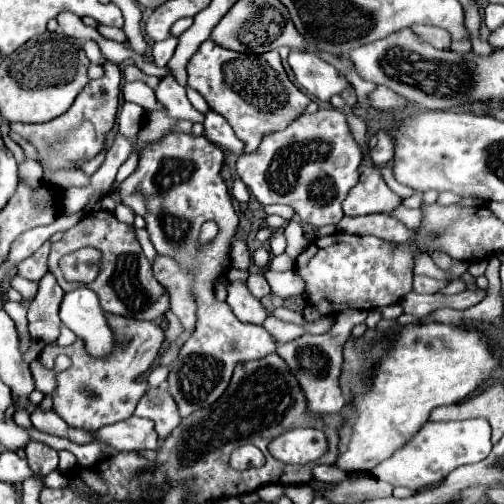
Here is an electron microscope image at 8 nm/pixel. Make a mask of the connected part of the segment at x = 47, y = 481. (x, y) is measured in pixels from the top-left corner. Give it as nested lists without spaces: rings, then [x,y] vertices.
[[[58,470],[48,474],[48,477],[44,477],[44,485],[50,488],[64,488],[68,485],[68,479],[65,475],[60,474]]]

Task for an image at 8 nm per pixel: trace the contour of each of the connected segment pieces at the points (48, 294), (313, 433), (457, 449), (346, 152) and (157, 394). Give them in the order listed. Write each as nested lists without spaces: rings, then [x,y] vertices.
[[[46,273],[38,281],[38,293],[28,307],[28,323],[30,323],[28,327],[32,339],[44,343],[54,343],[58,339],[60,325],[62,325],[58,317],[58,309],[62,297],[64,297],[62,287],[56,283],[54,275]]]
[[[296,427],[272,439],[268,451],[282,463],[306,465],[328,451],[328,441],[320,429]]]
[[[468,419],[450,423],[428,421],[406,447],[398,449],[390,459],[374,467],[372,475],[380,481],[392,483],[394,487],[408,487],[412,491],[420,491],[428,485],[442,483],[442,479],[446,479],[446,475],[460,465],[482,461],[492,447],[491,427],[486,419]]]
[[[318,109],[316,113],[302,113],[296,121],[292,121],[282,131],[272,131],[262,137],[260,149],[250,155],[240,155],[236,163],[236,171],[246,187],[250,187],[252,195],[262,205],[290,205],[302,219],[302,223],[312,227],[336,225],[342,213],[342,199],[348,195],[350,187],[358,183],[358,165],[362,161],[362,151],[358,143],[352,139],[346,115],[340,109]]]
[[[150,387],[138,401],[134,415],[154,421],[158,441],[164,441],[180,425],[178,407],[164,387]]]

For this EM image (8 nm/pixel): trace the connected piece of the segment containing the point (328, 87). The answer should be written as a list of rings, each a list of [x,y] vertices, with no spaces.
[[[290,51],[288,63],[300,87],[320,101],[330,101],[332,95],[338,95],[348,87],[348,81],[330,63],[322,61],[314,53]]]

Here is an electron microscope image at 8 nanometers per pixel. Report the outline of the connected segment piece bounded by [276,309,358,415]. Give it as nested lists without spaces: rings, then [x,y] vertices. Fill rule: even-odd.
[[[354,309],[342,311],[338,315],[336,325],[330,329],[330,333],[324,333],[324,335],[308,335],[306,333],[294,341],[278,345],[278,349],[276,349],[276,353],[282,359],[286,359],[286,363],[292,367],[298,383],[302,383],[312,413],[320,413],[320,415],[322,413],[338,413],[346,403],[340,383],[338,383],[340,365],[342,365],[340,349],[342,349],[342,343],[346,341],[346,337],[350,335],[354,325],[358,325],[358,311],[354,311]]]

